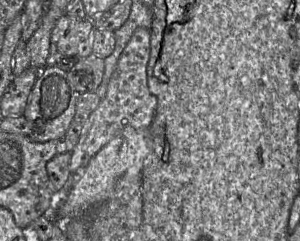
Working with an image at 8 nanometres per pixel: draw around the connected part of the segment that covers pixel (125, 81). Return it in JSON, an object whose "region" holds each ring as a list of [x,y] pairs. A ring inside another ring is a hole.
{"region":[[[137,28],[124,47],[108,82],[106,95],[87,119],[79,141],[71,152],[69,171],[82,172],[91,158],[126,126],[147,129],[155,115],[157,100],[148,89],[147,64],[150,55],[151,30]]]}

